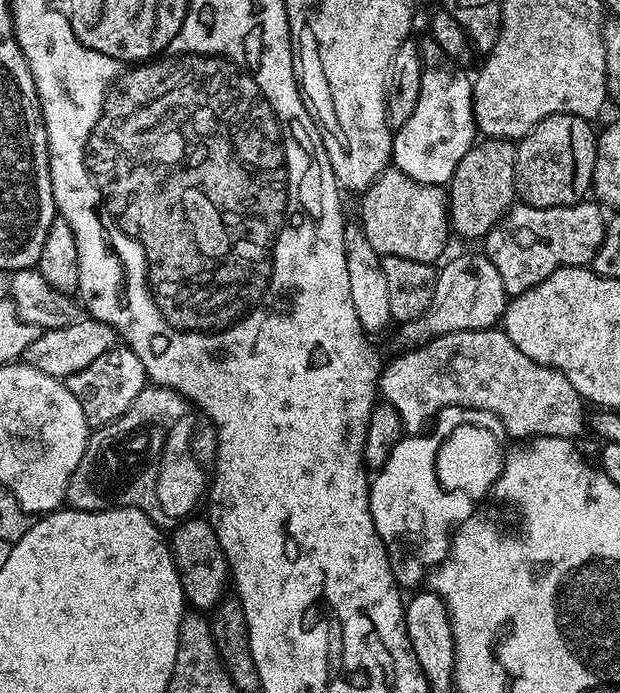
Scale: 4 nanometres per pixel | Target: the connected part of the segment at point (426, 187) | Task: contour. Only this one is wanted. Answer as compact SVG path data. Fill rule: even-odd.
M389 166L359 200L359 226L366 238L370 238L370 246L374 246L379 256L410 258L427 264L438 260L450 239L448 194L441 185L414 182L414 178Z

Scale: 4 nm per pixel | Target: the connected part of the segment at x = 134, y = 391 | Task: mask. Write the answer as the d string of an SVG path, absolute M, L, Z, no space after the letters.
M117 346L111 348L106 354L102 354L102 358L94 358L94 362L90 362L90 366L86 366L74 373L73 376L67 377L66 383L70 394L74 394L74 398L78 398L82 410L88 415L89 425L103 426L119 418L134 402L134 398L138 398L138 394L146 386L146 377L138 354L134 354L127 346Z

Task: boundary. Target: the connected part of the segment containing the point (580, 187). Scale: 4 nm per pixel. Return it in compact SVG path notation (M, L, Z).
M556 114L544 118L517 143L515 190L517 199L536 209L581 203L591 189L596 134L589 121L578 115Z

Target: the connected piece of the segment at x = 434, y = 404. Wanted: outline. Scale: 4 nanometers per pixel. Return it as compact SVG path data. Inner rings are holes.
M495 327L482 330L462 330L454 334L442 334L430 342L420 344L399 353L392 361L385 363L380 369L379 395L383 403L394 406L398 410L398 418L402 422L404 432L420 434L424 428L435 421L436 415L444 408L479 408L482 412L494 414L504 424L504 431L509 437L535 438L538 436L576 435L586 428L586 404L580 399L574 386L562 374L553 368L534 362L534 358L526 358L514 342L502 330Z

